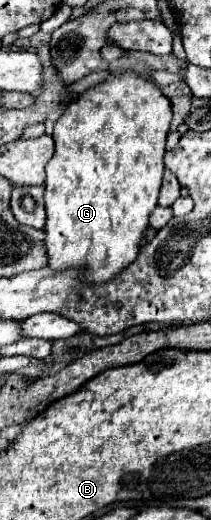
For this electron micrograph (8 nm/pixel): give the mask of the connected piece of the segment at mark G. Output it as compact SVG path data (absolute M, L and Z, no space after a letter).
M136 72L110 74L104 82L88 88L70 100L54 124L56 154L46 164L46 248L50 266L66 270L84 266L84 282L106 282L126 268L138 254L148 216L156 208L162 172L166 136L172 120L172 104L164 92L148 78Z

